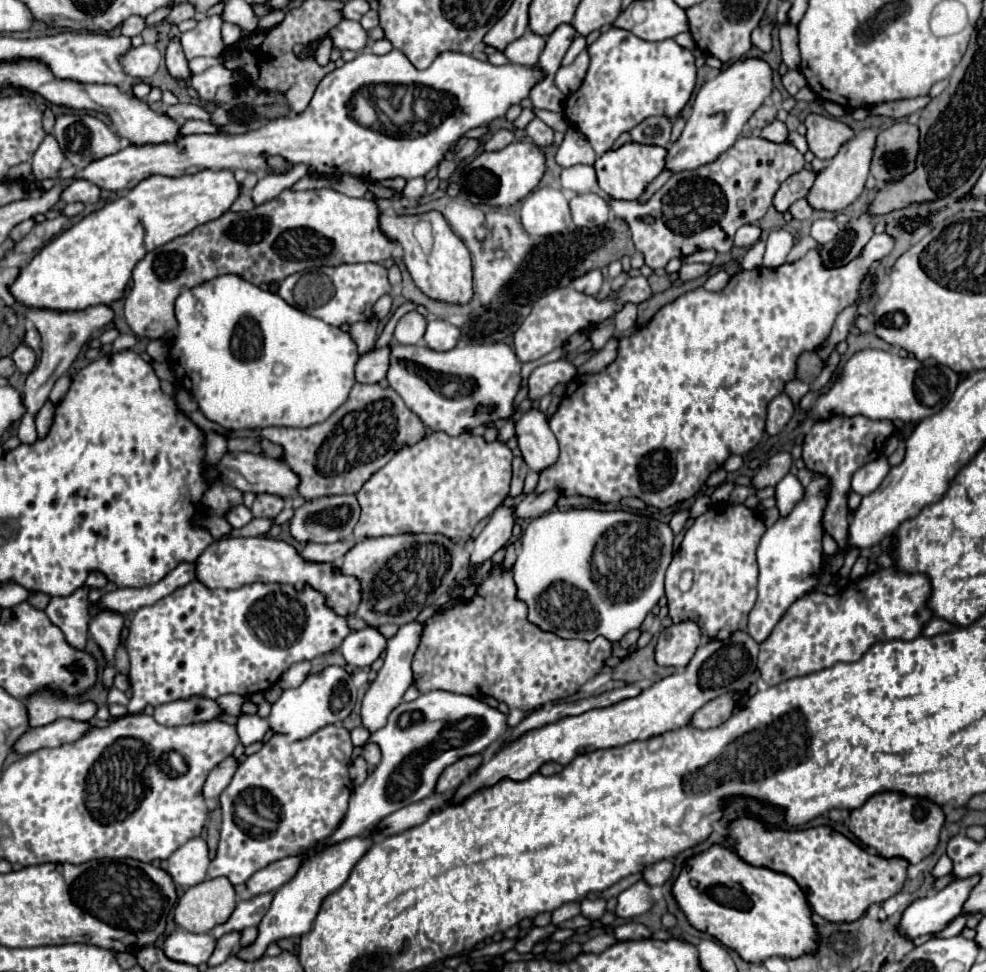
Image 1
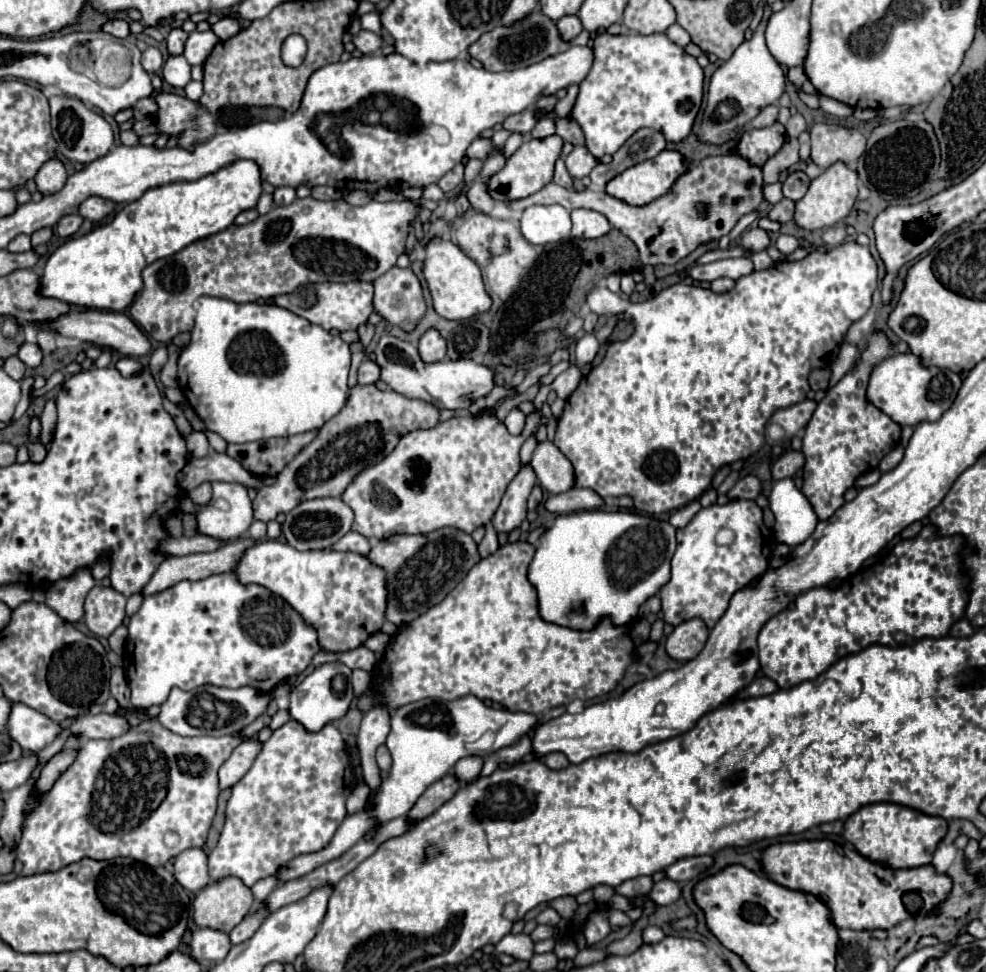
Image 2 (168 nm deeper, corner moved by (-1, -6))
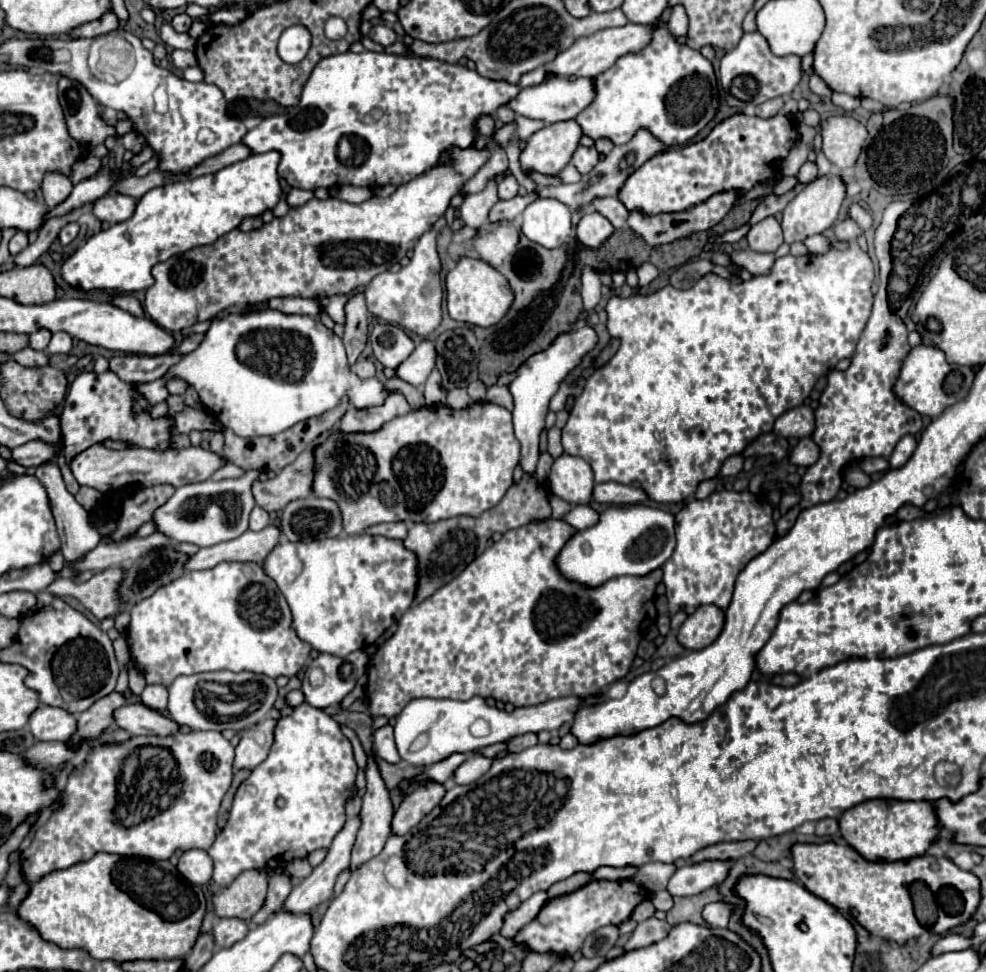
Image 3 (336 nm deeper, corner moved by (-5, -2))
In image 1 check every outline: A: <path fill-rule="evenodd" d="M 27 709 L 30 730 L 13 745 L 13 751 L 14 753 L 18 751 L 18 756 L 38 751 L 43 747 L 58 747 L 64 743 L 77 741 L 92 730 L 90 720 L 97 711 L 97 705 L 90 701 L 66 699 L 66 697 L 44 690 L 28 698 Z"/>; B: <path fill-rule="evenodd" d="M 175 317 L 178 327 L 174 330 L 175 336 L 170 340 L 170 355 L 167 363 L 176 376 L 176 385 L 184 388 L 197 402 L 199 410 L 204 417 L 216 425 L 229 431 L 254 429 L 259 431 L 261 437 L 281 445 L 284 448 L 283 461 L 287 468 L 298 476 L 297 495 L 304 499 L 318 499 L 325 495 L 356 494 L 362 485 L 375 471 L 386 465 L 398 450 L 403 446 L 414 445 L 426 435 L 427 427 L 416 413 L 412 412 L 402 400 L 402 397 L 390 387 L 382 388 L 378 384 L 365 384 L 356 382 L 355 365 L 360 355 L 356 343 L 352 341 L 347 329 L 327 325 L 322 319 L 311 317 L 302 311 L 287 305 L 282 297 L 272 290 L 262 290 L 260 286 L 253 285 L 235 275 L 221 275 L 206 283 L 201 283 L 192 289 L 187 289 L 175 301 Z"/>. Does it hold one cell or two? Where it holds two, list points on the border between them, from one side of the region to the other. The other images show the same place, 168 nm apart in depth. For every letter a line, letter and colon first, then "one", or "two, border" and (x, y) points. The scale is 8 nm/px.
A: two, border (89, 721), (60, 717), (42, 726), (30, 728)
B: two, border (357, 382), (349, 390), (346, 400), (320, 422), (305, 427), (272, 425), (258, 430)

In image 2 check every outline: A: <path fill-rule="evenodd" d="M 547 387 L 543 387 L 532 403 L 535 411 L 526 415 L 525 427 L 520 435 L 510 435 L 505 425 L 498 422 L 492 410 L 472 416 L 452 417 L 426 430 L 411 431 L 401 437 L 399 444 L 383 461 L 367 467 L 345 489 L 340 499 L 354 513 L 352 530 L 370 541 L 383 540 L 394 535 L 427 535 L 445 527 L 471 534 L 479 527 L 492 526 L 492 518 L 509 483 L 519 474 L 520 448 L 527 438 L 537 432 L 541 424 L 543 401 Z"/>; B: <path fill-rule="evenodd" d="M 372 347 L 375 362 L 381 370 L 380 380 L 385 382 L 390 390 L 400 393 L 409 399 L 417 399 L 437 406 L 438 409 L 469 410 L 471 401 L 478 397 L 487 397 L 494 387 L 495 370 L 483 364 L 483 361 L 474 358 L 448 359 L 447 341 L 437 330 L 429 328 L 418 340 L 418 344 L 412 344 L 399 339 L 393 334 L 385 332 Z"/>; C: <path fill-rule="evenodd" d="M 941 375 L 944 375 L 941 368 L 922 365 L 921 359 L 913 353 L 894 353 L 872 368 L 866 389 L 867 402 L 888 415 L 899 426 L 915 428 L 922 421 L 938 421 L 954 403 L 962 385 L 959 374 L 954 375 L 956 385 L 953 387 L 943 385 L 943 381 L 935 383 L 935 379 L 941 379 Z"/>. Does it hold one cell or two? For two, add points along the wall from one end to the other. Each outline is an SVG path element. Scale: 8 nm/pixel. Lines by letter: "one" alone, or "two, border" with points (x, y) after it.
A: one
B: two, border (417, 345), (418, 353), (425, 362), (434, 362), (446, 358)
C: one

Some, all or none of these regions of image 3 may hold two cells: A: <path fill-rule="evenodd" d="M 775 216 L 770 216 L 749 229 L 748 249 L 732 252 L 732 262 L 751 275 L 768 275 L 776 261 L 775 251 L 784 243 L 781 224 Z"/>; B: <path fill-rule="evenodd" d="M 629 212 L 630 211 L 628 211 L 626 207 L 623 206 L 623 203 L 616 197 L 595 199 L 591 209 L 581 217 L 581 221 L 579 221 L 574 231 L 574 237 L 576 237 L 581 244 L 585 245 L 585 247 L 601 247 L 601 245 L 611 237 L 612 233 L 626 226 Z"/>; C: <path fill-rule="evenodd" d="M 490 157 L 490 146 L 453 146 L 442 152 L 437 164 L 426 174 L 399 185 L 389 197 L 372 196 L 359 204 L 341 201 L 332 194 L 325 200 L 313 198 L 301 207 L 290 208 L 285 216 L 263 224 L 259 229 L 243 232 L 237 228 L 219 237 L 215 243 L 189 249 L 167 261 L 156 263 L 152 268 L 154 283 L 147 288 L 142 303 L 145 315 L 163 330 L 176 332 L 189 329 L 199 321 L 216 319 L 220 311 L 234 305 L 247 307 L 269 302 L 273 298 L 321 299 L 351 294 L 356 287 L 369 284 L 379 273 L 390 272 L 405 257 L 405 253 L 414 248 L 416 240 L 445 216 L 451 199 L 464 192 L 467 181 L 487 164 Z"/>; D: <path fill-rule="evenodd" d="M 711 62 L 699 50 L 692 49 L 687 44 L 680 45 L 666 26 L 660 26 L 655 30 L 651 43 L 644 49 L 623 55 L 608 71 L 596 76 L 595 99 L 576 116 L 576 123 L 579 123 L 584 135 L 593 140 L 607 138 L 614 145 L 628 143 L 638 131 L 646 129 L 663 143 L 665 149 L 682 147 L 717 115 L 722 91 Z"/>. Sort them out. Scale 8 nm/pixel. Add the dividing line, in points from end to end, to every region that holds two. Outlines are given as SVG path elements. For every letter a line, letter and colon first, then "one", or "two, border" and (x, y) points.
A: two, border (747, 249), (757, 252), (772, 252), (774, 254)
B: two, border (591, 209), (593, 208), (600, 212), (615, 230)
C: one
D: one

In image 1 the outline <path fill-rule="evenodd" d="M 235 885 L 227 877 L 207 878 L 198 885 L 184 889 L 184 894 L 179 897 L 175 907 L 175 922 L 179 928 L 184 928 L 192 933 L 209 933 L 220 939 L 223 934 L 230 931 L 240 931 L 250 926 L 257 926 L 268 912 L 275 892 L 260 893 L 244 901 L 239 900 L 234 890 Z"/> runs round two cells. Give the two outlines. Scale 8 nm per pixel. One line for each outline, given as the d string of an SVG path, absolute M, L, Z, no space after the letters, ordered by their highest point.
M227 877L207 878L198 885L184 889L184 894L179 897L175 907L175 922L179 928L184 928L192 933L209 933L214 927L226 923L237 905L235 885Z
M269 891L268 893L260 893L260 895L256 895L255 897L248 898L244 901L238 899L232 916L230 916L226 923L214 927L211 935L218 940L223 934L230 931L242 932L246 927L259 925L260 921L264 918L264 915L266 915L266 912L268 912L274 895L274 891Z

